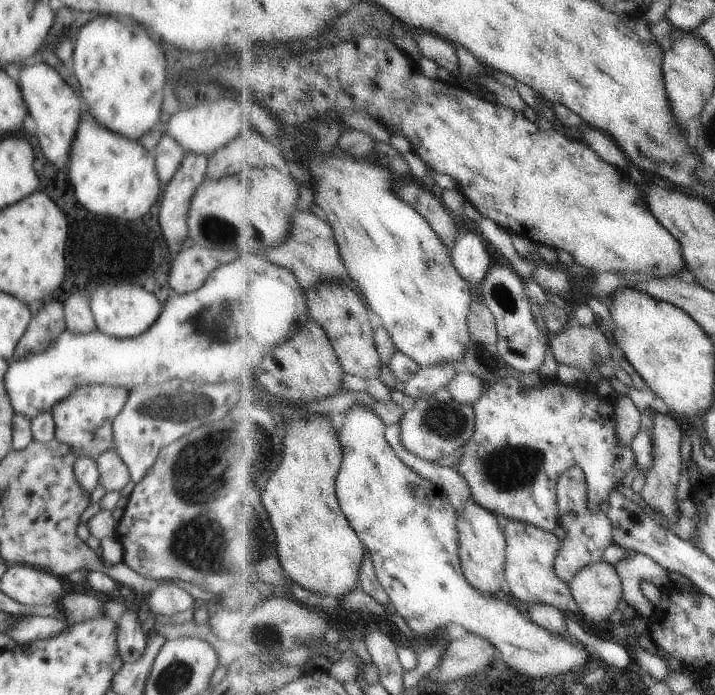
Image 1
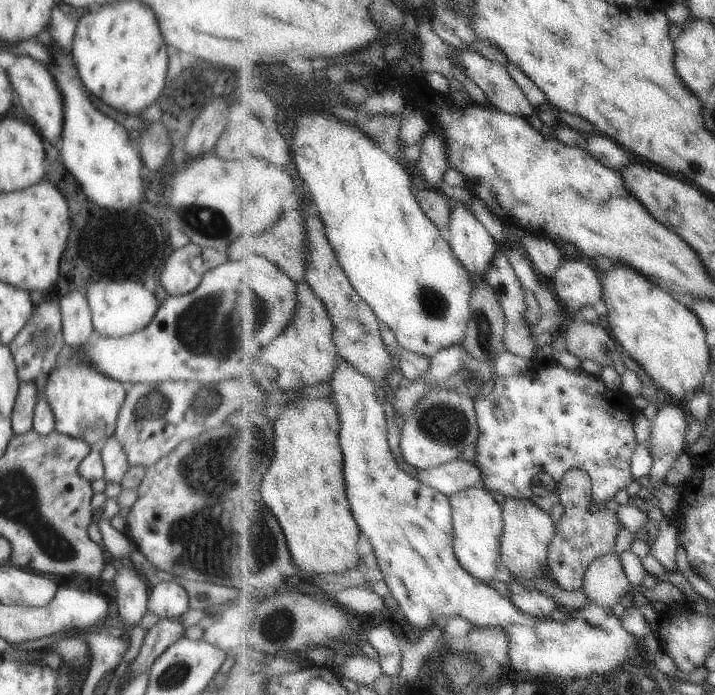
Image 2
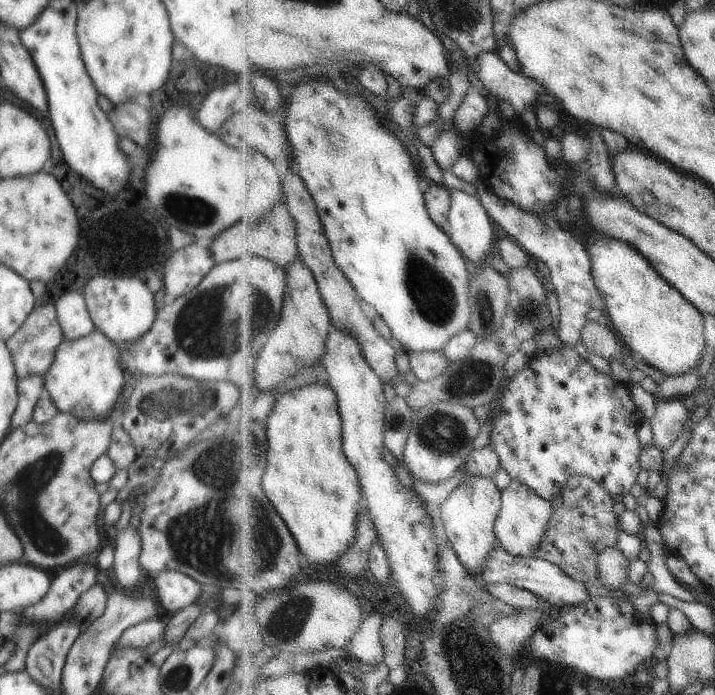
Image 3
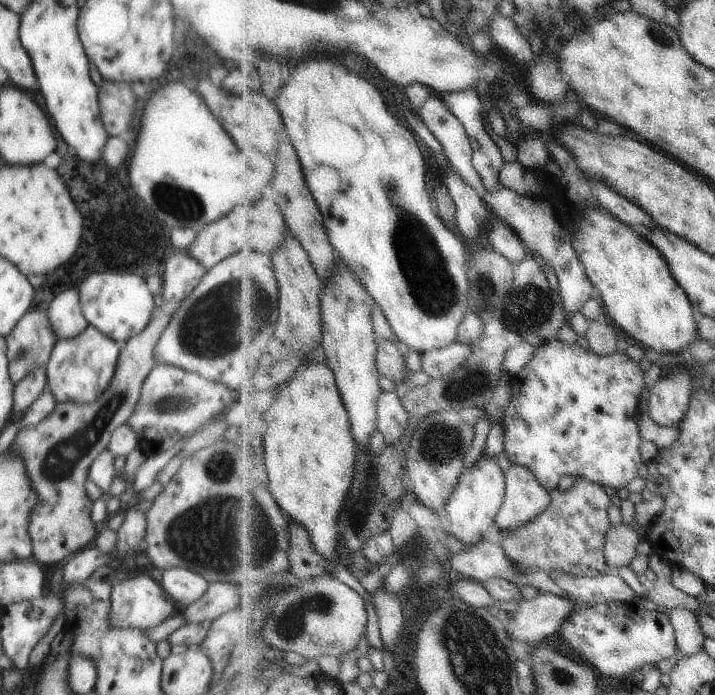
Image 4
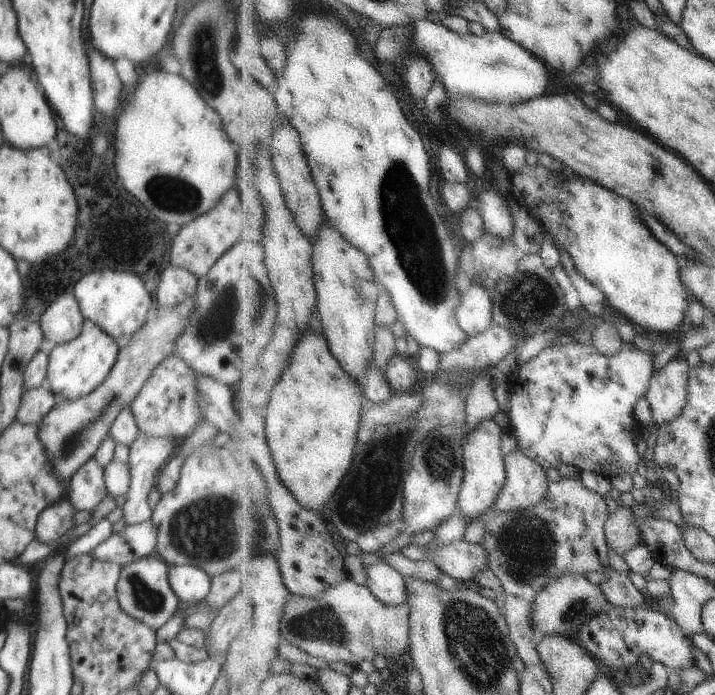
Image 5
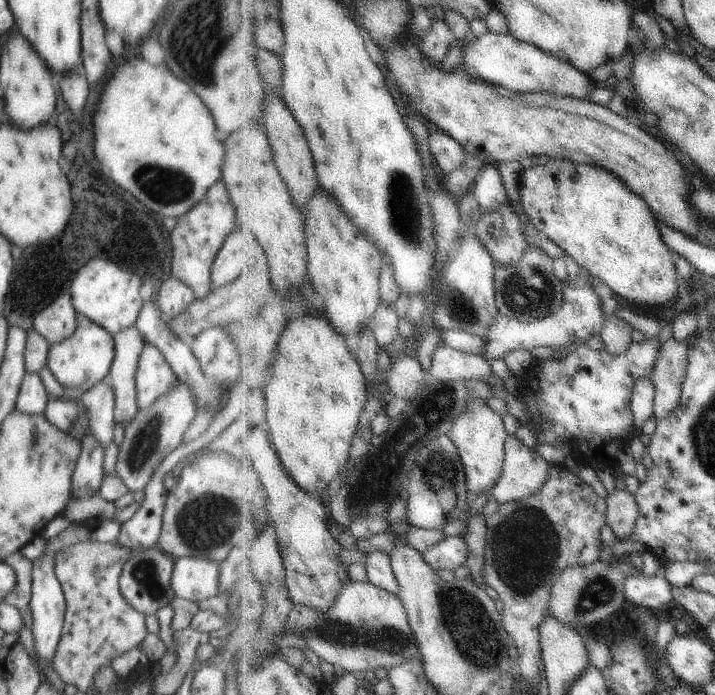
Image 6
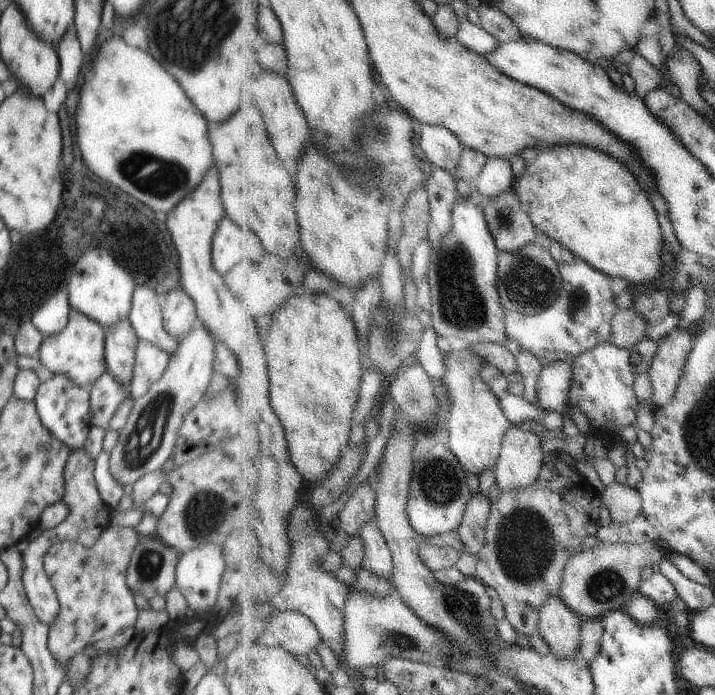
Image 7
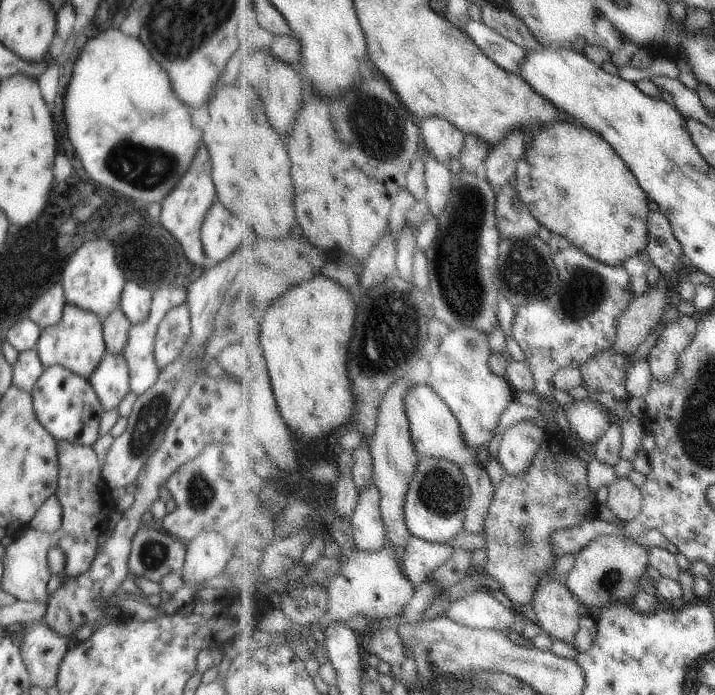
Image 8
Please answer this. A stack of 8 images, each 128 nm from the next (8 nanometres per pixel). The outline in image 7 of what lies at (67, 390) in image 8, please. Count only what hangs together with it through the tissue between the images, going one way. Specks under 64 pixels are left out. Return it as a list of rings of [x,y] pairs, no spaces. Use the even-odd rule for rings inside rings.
[[[54,374],[50,380],[38,386],[33,404],[40,422],[55,438],[70,449],[83,448],[93,426],[90,414],[90,390],[74,384],[64,374]]]

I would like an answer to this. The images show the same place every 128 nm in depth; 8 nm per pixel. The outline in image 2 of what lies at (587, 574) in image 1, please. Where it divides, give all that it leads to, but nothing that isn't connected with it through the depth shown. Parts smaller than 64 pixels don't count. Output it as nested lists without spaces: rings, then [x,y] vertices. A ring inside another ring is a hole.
[[[619,553],[604,554],[588,570],[584,590],[592,603],[603,606],[618,606],[624,596],[633,589],[632,580]]]

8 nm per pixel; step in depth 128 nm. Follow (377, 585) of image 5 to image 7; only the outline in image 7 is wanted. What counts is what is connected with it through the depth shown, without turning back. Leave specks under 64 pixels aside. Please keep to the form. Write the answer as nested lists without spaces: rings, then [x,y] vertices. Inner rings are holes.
[[[376,518],[363,529],[363,532],[360,532],[358,537],[364,542],[366,550],[362,566],[373,571],[373,574],[379,578],[395,583],[393,551],[379,528]]]

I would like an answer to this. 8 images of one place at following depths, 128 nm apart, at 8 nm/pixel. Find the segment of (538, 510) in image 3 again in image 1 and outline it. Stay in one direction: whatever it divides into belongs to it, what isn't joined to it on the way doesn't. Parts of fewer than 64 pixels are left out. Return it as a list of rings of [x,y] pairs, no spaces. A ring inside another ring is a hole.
[[[509,520],[507,533],[507,589],[520,601],[530,604],[550,604],[563,610],[567,615],[580,617],[582,606],[576,600],[571,584],[566,584],[556,572],[556,562],[562,541],[546,528],[536,528],[524,520]]]

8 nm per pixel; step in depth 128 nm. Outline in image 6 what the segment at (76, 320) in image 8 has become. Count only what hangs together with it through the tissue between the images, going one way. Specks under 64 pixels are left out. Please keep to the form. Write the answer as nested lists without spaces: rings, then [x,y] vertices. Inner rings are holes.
[[[78,315],[77,328],[72,336],[51,346],[47,366],[54,378],[68,393],[82,394],[97,386],[110,373],[114,358],[113,335],[103,327]]]

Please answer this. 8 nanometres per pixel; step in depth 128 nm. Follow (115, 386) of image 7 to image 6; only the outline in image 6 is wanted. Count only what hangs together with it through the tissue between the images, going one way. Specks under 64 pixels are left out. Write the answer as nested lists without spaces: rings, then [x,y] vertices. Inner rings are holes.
[[[100,382],[97,386],[84,392],[82,402],[84,402],[83,406],[86,408],[90,420],[90,430],[93,436],[100,442],[102,449],[108,449],[114,442],[115,397],[113,389]]]

